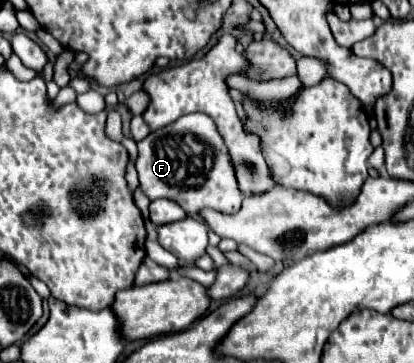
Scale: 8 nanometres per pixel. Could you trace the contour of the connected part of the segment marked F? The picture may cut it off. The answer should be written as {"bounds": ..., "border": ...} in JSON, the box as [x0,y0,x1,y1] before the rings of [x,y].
{"bounds":[135,112,243,214],"border":[[[195,112],[181,116],[163,130],[151,132],[145,140],[137,142],[137,146],[139,158],[135,166],[139,186],[149,200],[173,200],[187,214],[195,214],[201,208],[213,208],[225,214],[235,214],[239,210],[243,194],[237,188],[223,138],[207,114]]]}

